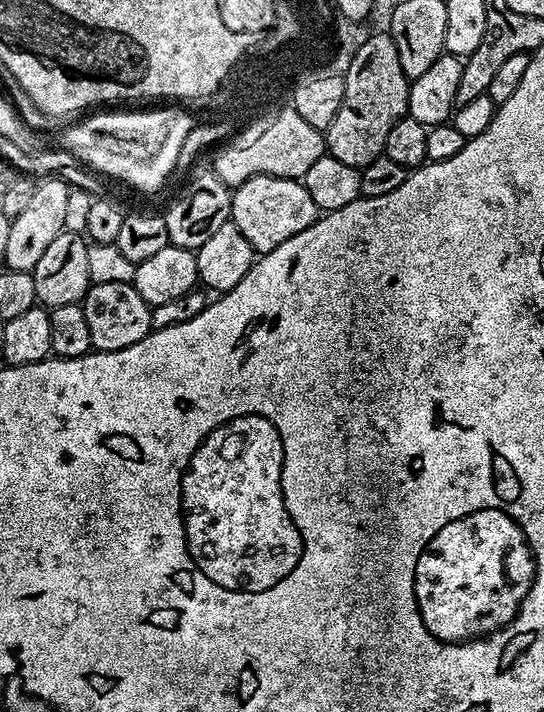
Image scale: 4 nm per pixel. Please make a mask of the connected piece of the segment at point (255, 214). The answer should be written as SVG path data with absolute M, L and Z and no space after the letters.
M255 176L239 184L232 192L230 223L242 230L242 238L250 242L253 253L263 254L282 246L286 238L302 234L318 218L318 209L310 190L300 180L277 176Z

